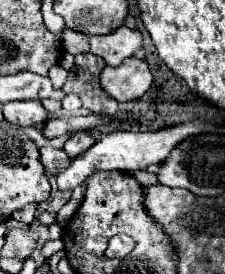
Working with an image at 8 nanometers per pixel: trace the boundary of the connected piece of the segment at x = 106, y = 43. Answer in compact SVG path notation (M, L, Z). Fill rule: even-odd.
M126 24L106 36L90 36L90 52L102 56L106 64L118 66L122 60L134 56L142 48L142 34Z

